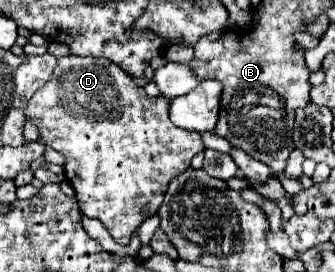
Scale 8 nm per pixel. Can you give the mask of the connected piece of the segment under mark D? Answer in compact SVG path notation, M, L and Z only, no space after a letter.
M74 54L58 60L52 80L48 80L44 88L36 90L28 102L26 118L38 122L40 140L66 156L64 174L76 190L80 212L88 218L98 218L122 246L128 246L138 226L158 212L170 180L186 172L194 154L204 150L200 134L174 126L168 108L168 98L146 96L144 88L140 88L132 76L110 60L80 58Z

